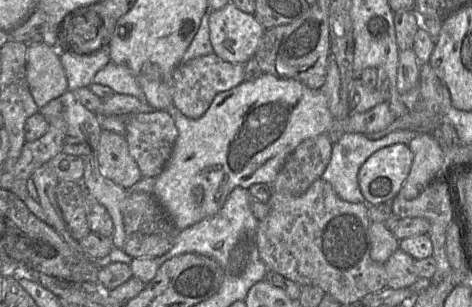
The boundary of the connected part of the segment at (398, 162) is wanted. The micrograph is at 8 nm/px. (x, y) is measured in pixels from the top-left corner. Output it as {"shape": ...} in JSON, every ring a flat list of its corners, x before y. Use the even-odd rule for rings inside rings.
{"shape":[[397,143,374,152,358,172,358,184,367,204,390,203,398,195,413,162,408,145]]}

